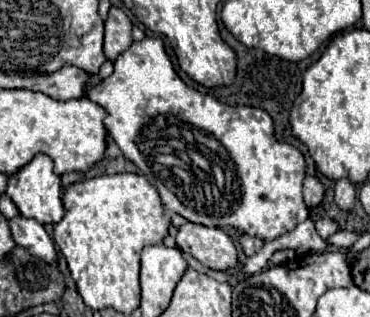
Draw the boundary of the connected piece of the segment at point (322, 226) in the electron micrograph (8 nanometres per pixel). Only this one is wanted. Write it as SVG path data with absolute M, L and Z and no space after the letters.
M320 218L315 222L315 228L322 238L327 238L338 230L338 225L330 218Z

